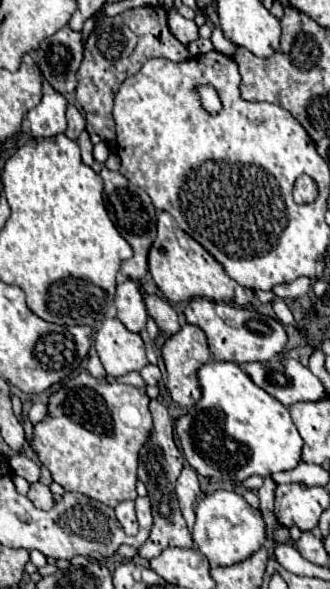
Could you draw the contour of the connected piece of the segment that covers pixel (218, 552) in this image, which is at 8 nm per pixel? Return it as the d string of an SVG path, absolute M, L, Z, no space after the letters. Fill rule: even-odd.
M214 491L196 507L196 525L192 529L196 547L216 565L234 565L256 553L266 543L266 523L260 509L252 509L238 491Z

